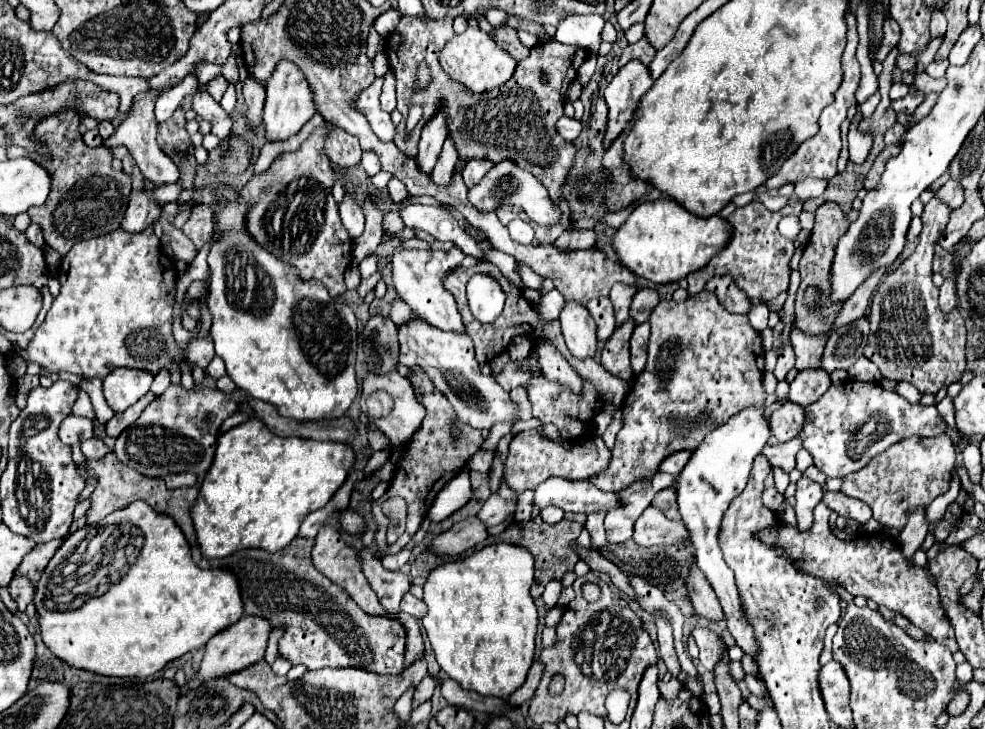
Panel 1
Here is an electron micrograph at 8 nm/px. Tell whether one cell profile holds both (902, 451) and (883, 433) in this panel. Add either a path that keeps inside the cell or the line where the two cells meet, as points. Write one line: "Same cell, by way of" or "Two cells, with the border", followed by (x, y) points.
Two cells, with the border (847, 474), (858, 472), (874, 457), (885, 453), (885, 450), (888, 450), (893, 444), (901, 442), (901, 440), (912, 437), (933, 437), (945, 433)

